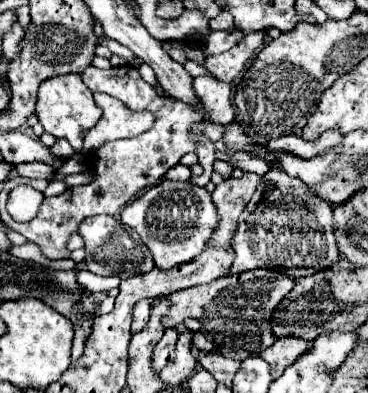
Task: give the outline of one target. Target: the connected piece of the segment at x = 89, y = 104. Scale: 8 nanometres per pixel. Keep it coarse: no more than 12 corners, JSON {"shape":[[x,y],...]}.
{"shape":[[80,73],[40,83],[36,115],[44,131],[82,139],[102,117]]}

